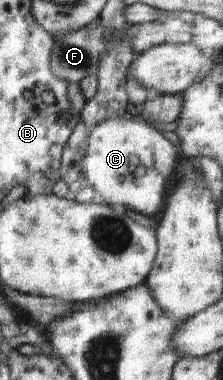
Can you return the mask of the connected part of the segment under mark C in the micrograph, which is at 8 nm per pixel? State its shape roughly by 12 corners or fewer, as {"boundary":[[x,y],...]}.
{"boundary":[[133,113],[88,137],[84,176],[103,203],[151,218],[176,147]]}

